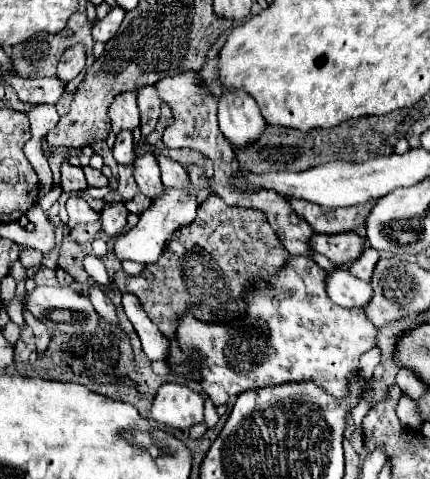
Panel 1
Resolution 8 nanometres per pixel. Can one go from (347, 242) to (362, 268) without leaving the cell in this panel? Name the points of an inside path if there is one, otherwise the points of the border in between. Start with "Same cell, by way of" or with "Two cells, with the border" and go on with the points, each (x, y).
Two cells, with the border (346, 267), (351, 266), (356, 259), (359, 259), (368, 245)

